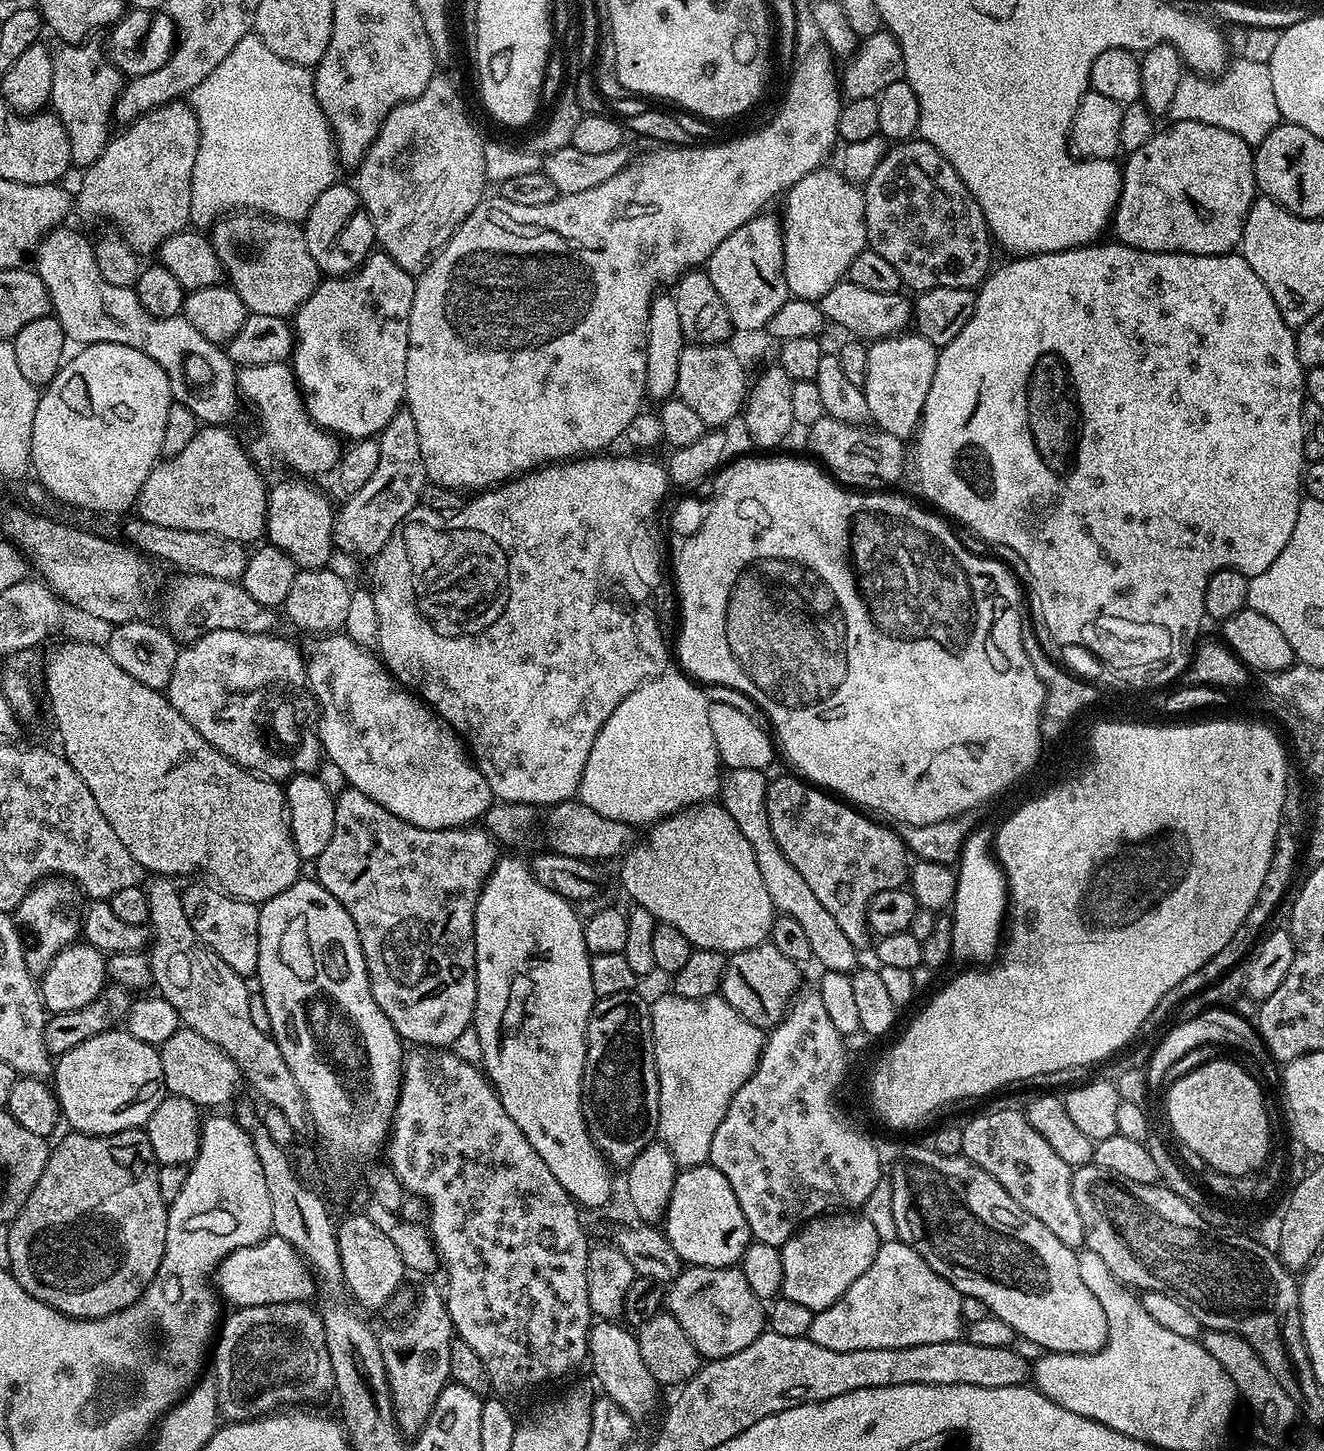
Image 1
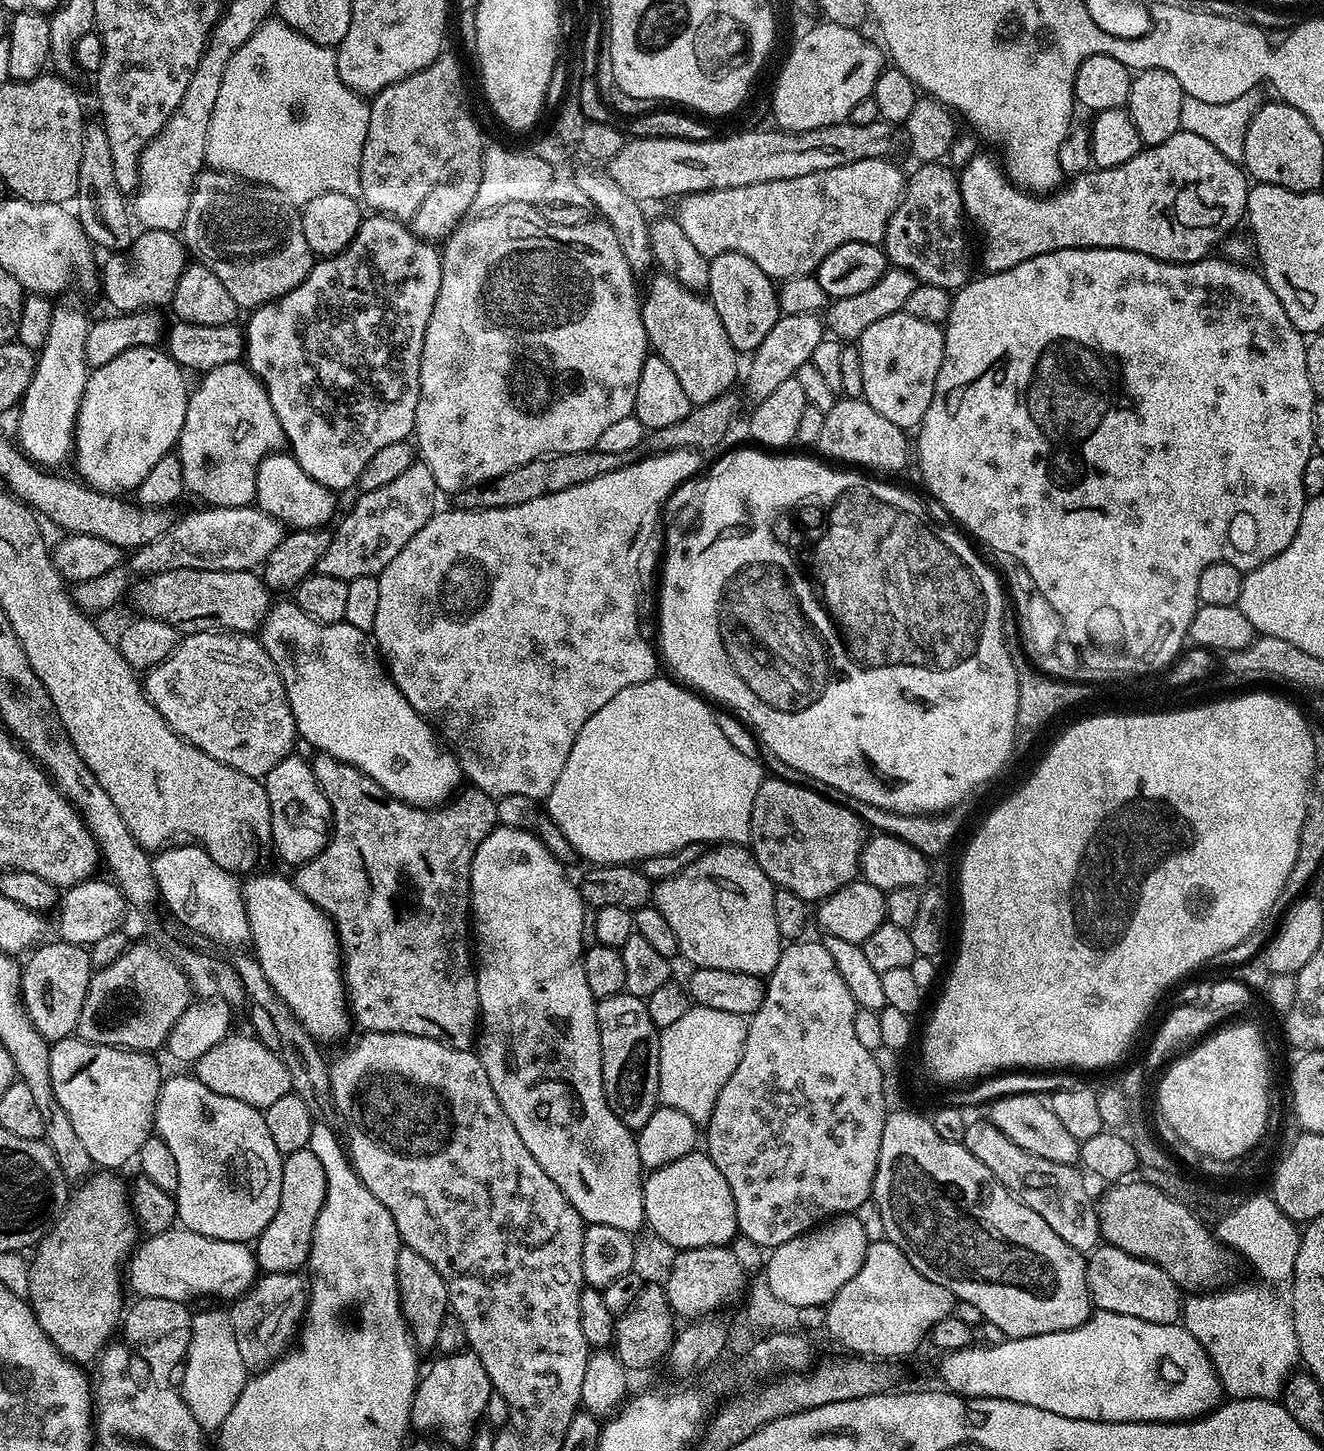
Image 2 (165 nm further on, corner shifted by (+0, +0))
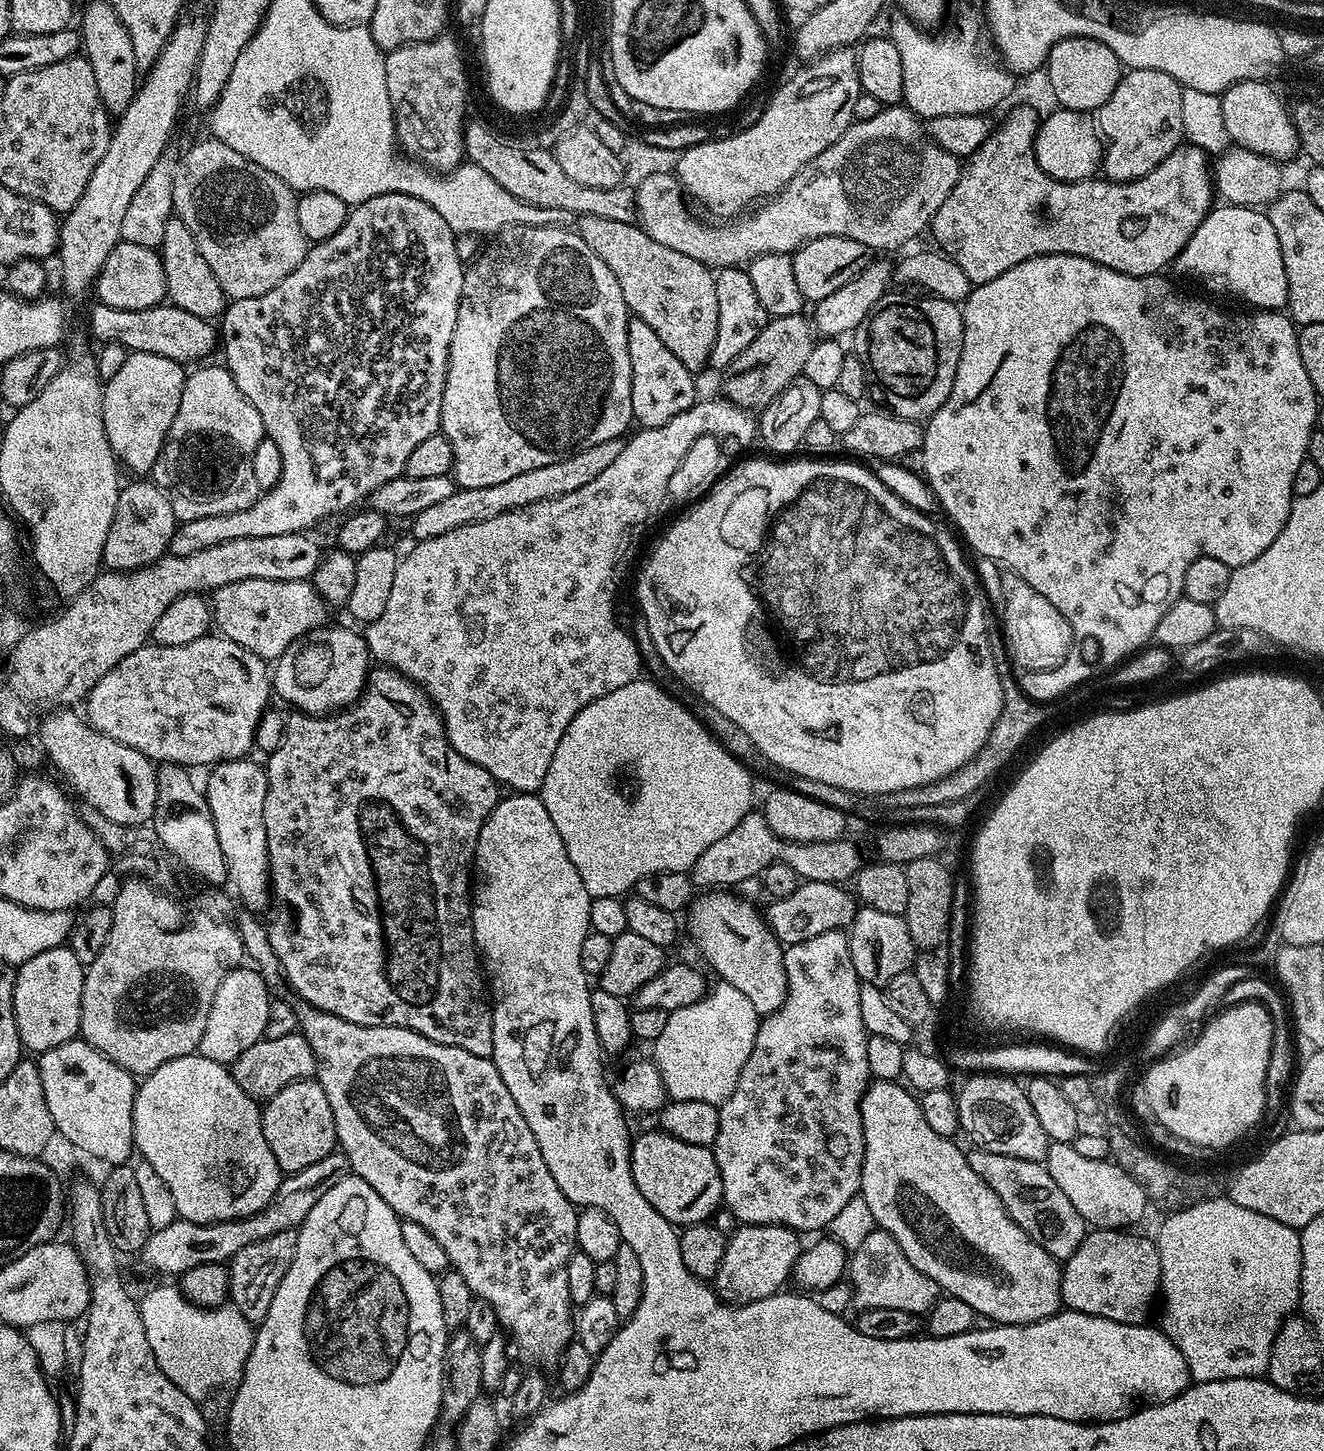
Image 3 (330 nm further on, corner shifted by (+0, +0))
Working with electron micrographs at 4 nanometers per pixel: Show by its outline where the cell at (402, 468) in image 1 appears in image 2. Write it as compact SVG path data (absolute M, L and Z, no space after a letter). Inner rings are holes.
M413 462L411 466L386 486L357 495L356 505L344 516L344 521L331 533L322 558L316 563L315 571L330 578L353 580L358 577L379 575L418 532L438 511L436 505L438 489L434 474L423 462Z

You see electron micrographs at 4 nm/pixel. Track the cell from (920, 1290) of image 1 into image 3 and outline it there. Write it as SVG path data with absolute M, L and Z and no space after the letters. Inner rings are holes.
M875 1230L858 1247L851 1249L846 1265L846 1276L852 1285L852 1299L857 1309L887 1306L893 1310L910 1310L927 1314L942 1293L934 1278L926 1278L922 1270L910 1263L902 1254L902 1246L890 1234Z

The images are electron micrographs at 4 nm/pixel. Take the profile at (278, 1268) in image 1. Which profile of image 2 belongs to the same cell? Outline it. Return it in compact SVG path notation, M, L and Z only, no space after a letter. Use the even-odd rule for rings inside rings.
M173 1226L164 1233L149 1235L144 1241L126 1264L126 1284L136 1291L137 1297L192 1302L195 1296L221 1296L231 1301L243 1296L258 1279L256 1253L239 1240L219 1240L183 1226Z

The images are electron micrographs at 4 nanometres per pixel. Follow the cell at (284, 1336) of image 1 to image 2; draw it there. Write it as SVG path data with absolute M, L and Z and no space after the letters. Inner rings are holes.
M264 1272L256 1283L231 1305L234 1342L238 1342L238 1354L242 1354L242 1362L249 1370L267 1368L273 1360L285 1355L297 1339L304 1311L308 1309L308 1290L305 1277L303 1280L302 1276L295 1272Z

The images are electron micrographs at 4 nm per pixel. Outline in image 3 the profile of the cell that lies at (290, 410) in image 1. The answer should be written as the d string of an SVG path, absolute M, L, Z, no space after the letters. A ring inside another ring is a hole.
M217 364L187 373L178 414L174 414L164 448L150 473L168 493L180 522L246 510L262 494L252 469L254 450L266 439L262 414L238 390L227 367Z

